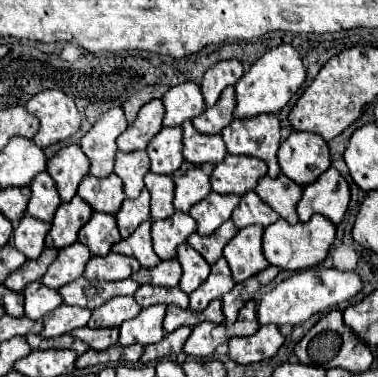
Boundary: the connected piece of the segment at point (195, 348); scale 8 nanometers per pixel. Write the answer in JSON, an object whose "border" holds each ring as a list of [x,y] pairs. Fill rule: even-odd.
{"border":[[[200,322],[198,326],[192,328],[190,338],[184,344],[184,352],[188,356],[196,356],[196,358],[206,358],[212,356],[216,346],[220,344],[220,338],[212,336],[212,330],[216,326],[212,322]]]}

